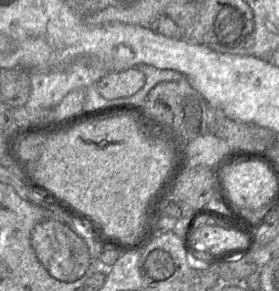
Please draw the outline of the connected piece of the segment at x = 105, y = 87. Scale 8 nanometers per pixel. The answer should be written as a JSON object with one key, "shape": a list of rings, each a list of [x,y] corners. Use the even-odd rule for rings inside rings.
{"shape":[[[130,68],[119,72],[110,72],[96,83],[96,88],[101,96],[112,100],[133,96],[144,86],[144,83],[144,73]]]}

